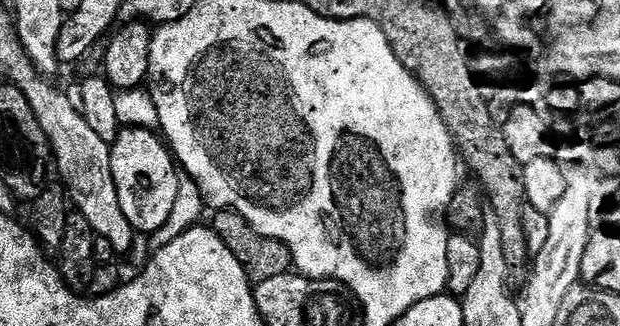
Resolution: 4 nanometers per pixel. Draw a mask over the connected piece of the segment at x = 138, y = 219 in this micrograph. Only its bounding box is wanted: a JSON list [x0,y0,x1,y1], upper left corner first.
[109,126,182,234]

